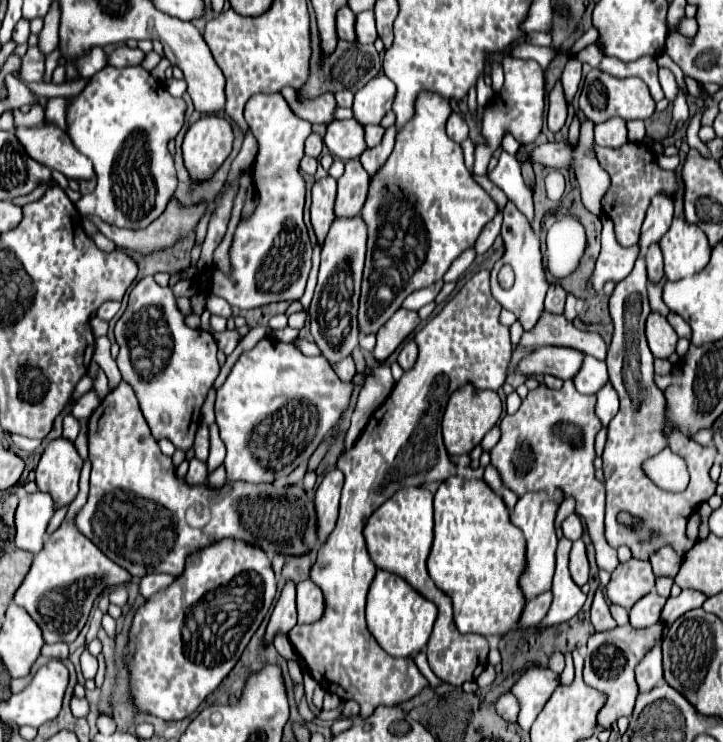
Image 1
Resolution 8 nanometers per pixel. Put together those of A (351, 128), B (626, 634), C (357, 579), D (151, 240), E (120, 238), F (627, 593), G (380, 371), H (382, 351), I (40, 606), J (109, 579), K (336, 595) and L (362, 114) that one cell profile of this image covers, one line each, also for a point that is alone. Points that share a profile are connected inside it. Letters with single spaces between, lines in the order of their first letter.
A
B
C K
D E
F
G
H
I J
L

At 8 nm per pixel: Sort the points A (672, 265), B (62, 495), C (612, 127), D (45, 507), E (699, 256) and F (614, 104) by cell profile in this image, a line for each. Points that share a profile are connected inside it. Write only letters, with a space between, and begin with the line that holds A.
A E
B
C
D
F

